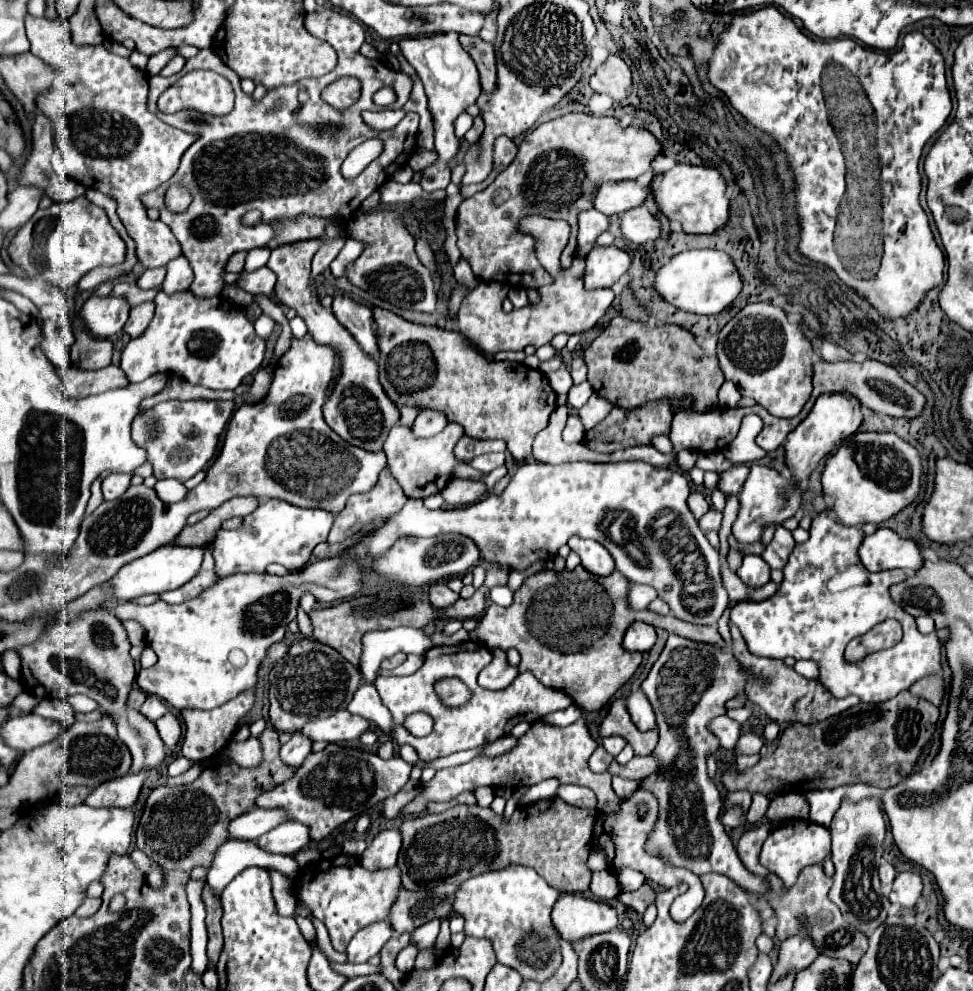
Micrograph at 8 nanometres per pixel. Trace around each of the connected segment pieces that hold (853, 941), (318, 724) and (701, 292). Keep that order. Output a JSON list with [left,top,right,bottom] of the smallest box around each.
[[764,866,868,972],[300,710,370,742],[654,250,742,316]]

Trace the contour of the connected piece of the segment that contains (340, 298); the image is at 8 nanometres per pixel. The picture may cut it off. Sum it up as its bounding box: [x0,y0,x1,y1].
[332,294,376,358]

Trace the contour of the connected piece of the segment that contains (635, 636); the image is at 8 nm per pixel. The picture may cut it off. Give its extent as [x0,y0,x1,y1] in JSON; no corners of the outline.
[622,622,656,652]

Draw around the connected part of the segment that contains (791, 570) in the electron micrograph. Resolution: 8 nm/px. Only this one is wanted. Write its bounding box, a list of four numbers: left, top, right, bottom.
[730,512,942,704]

